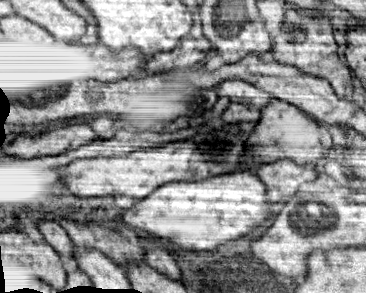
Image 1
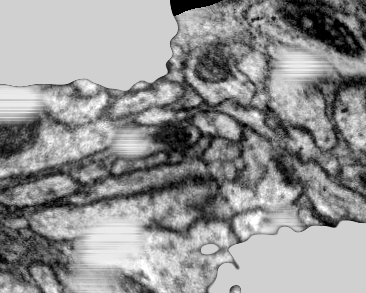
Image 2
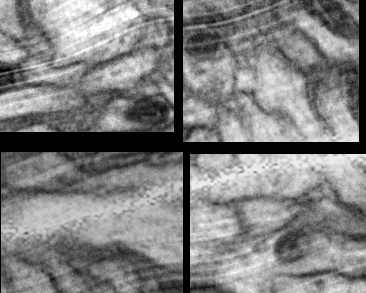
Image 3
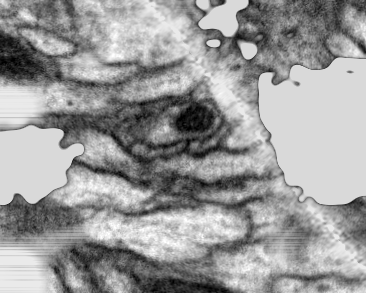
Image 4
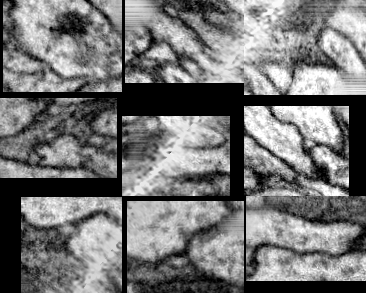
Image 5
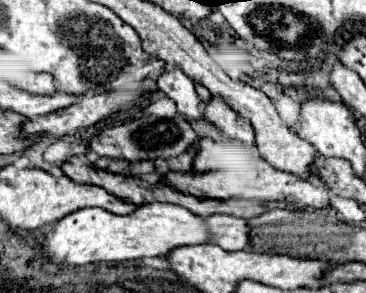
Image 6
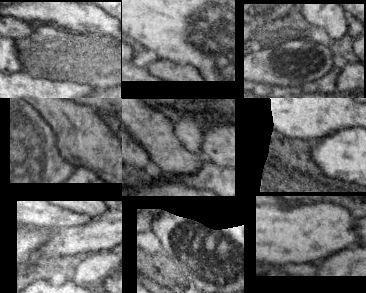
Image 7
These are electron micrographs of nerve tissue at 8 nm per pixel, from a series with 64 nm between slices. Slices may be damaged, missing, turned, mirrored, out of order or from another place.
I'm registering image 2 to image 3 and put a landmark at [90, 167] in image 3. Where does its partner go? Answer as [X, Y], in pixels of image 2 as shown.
[106, 177]

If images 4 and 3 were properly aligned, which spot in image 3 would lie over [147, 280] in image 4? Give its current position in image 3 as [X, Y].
[153, 282]

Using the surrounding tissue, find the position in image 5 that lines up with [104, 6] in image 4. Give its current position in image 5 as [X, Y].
[57, 19]

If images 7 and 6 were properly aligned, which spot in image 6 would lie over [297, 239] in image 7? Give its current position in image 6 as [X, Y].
[135, 234]

